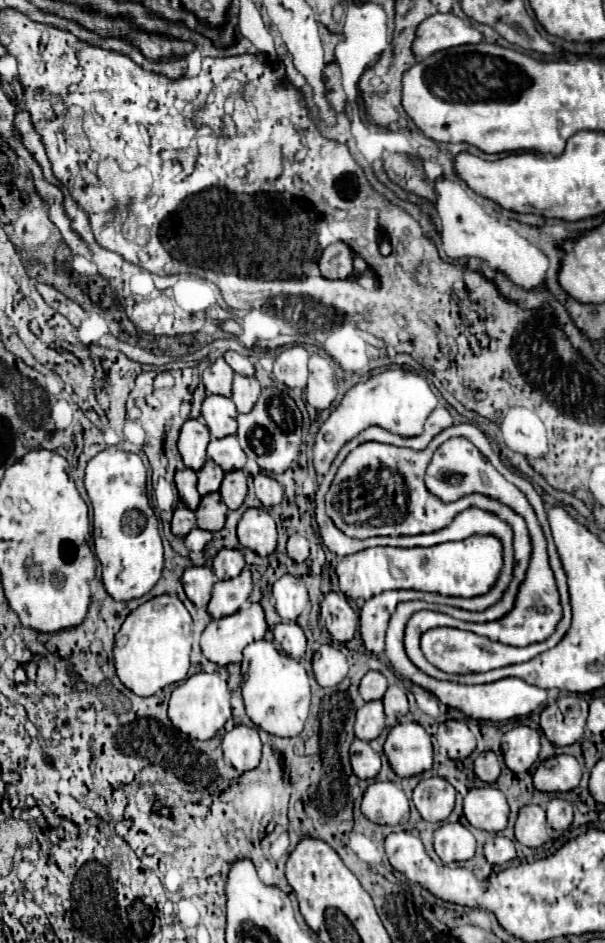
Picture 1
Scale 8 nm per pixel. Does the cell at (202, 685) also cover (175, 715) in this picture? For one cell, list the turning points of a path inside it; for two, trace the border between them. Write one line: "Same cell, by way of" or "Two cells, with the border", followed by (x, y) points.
Same cell, by way of (193, 706)

